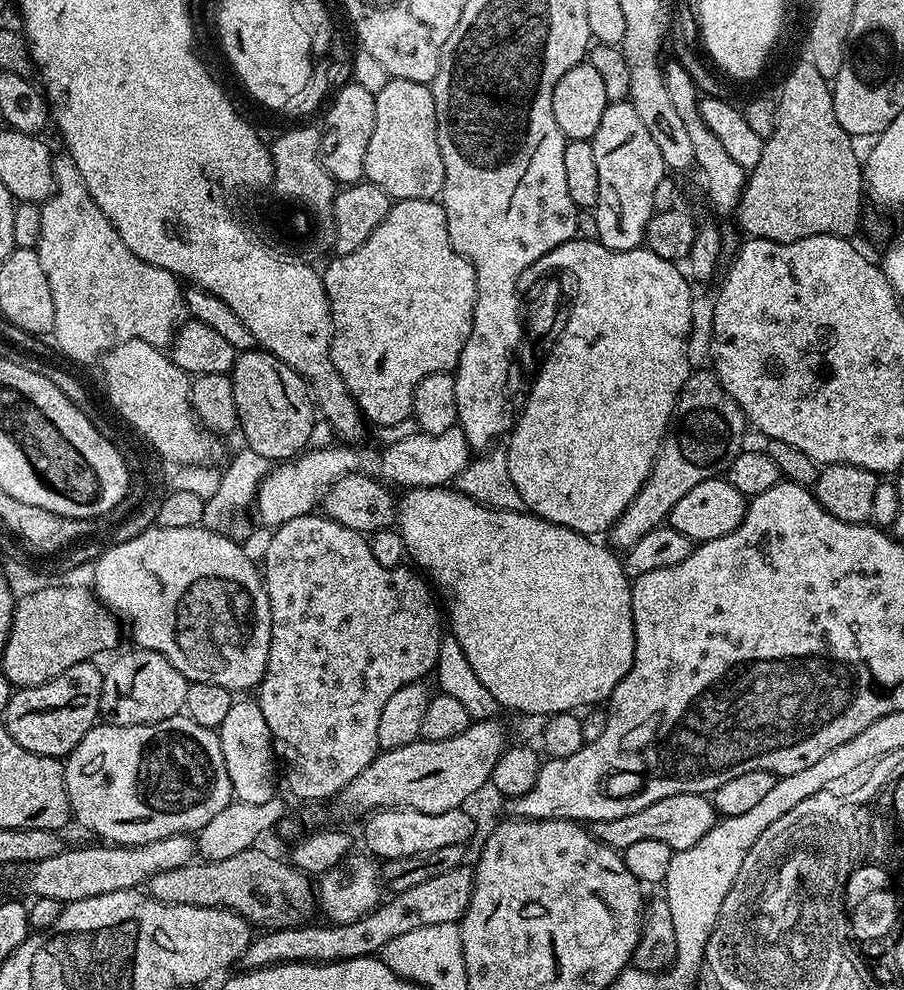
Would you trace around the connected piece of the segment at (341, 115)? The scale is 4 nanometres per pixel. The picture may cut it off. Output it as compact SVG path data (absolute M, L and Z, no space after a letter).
M348 82L333 98L322 123L320 155L324 169L337 185L359 184L365 179L366 146L370 146L370 134L374 134L375 117L376 98L373 92L366 90L366 86Z

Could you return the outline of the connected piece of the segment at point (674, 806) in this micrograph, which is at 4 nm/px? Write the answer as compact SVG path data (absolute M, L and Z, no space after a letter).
M683 792L670 794L666 798L658 798L650 806L637 810L634 814L626 814L623 818L606 818L597 820L591 825L591 835L596 841L608 848L622 850L626 846L634 846L638 842L651 838L653 842L666 842L673 852L690 850L709 830L715 826L718 819L716 807L712 805L707 795L698 792Z

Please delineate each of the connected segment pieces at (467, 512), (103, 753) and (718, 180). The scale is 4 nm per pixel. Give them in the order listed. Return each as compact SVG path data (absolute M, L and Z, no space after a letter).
M452 486L410 488L403 495L404 497L401 495L398 500L398 531L404 539L407 555L410 560L413 560L411 563L435 585L438 592L440 587L439 595L442 597L447 619L448 616L452 619L450 635L458 642L458 646L462 646L462 654L466 654L466 662L470 662L470 670L474 670L474 674L478 674L478 678L482 681L482 686L486 686L486 690L494 694L497 705L501 709L513 708L516 714L547 718L554 712L576 712L607 701L614 686L618 686L618 682L626 678L634 662L632 585L630 577L624 573L621 557L615 556L616 552L611 547L608 549L596 544L600 542L593 537L583 536L582 533L570 530L566 526L558 526L540 516L533 516L527 510L508 512L504 508L489 508L487 504L470 499L465 492Z
M187 714L171 716L162 722L154 722L153 724L118 726L117 724L97 723L96 727L91 728L82 738L82 742L78 742L78 746L63 761L63 766L66 790L70 798L70 806L72 807L75 823L80 823L86 831L93 832L96 838L113 846L149 844L150 842L158 842L162 838L170 838L171 836L196 834L200 828L206 826L206 822L210 822L210 818L214 814L218 814L220 810L234 800L230 775L226 770L226 762L223 761L222 746L219 744L217 733L206 726L198 726L198 722L191 720Z
M672 58L664 64L664 77L666 78L666 91L670 93L670 102L674 106L674 111L682 117L682 122L686 126L686 134L690 137L690 143L694 146L694 156L696 158L695 167L700 168L704 175L704 188L708 191L708 200L712 203L712 208L722 215L731 217L736 211L738 202L744 193L744 181L746 179L746 169L738 166L734 158L730 158L729 152L722 147L722 142L718 142L710 126L702 122L700 113L700 101L702 93L696 87L694 78L680 65L679 60Z

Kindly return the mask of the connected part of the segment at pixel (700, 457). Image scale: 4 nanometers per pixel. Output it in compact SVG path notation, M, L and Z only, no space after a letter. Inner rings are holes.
M709 369L693 371L684 384L676 414L660 445L651 474L635 495L634 502L615 521L610 529L615 547L626 550L643 534L659 527L672 512L675 502L698 483L721 475L743 449L748 423L741 408L721 386ZM618 545L618 546L617 546Z

